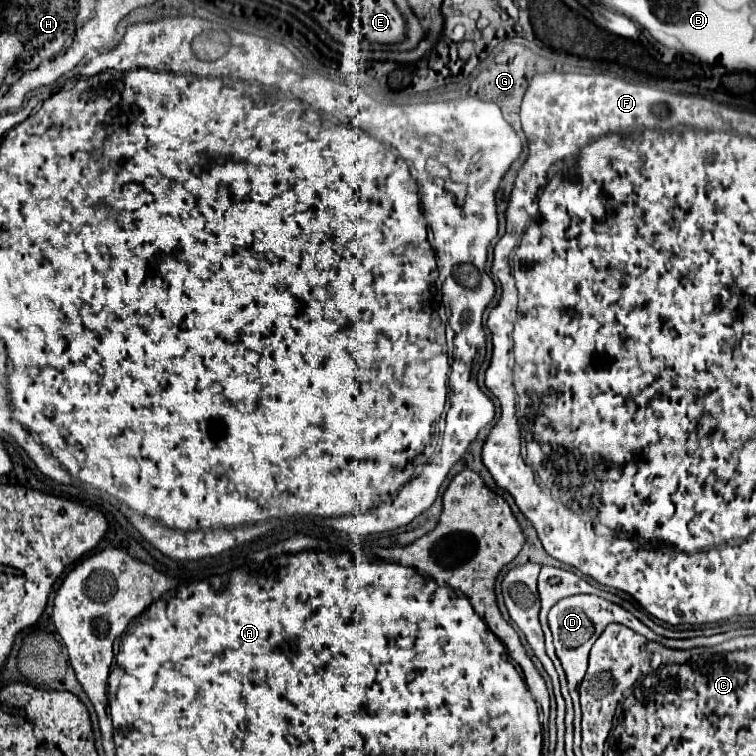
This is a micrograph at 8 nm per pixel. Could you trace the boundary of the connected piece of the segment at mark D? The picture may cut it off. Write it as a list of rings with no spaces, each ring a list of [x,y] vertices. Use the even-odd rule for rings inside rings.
[[[573,595],[573,597],[563,597],[557,605],[551,607],[549,615],[549,627],[551,627],[551,633],[553,633],[553,645],[555,645],[555,653],[565,669],[565,675],[567,675],[567,683],[569,683],[569,691],[571,695],[577,693],[579,689],[579,683],[583,681],[583,675],[587,671],[587,657],[589,657],[589,649],[591,645],[597,641],[597,637],[603,633],[603,629],[609,625],[609,623],[621,623],[629,629],[633,629],[635,633],[647,637],[649,641],[657,641],[665,647],[673,647],[673,649],[689,649],[689,647],[697,647],[697,645],[705,645],[709,647],[709,637],[695,637],[695,639],[665,639],[665,637],[659,637],[657,633],[653,633],[649,627],[645,627],[637,617],[633,617],[629,611],[625,611],[623,607],[607,601],[607,599],[601,599],[597,595]]]

